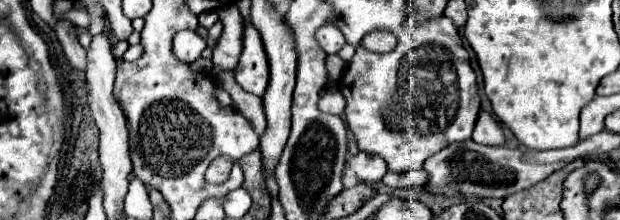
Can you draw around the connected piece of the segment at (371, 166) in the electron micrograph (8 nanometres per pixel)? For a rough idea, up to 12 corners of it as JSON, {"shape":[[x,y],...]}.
{"shape":[[360,152],[350,162],[368,184],[388,172],[384,158]]}

